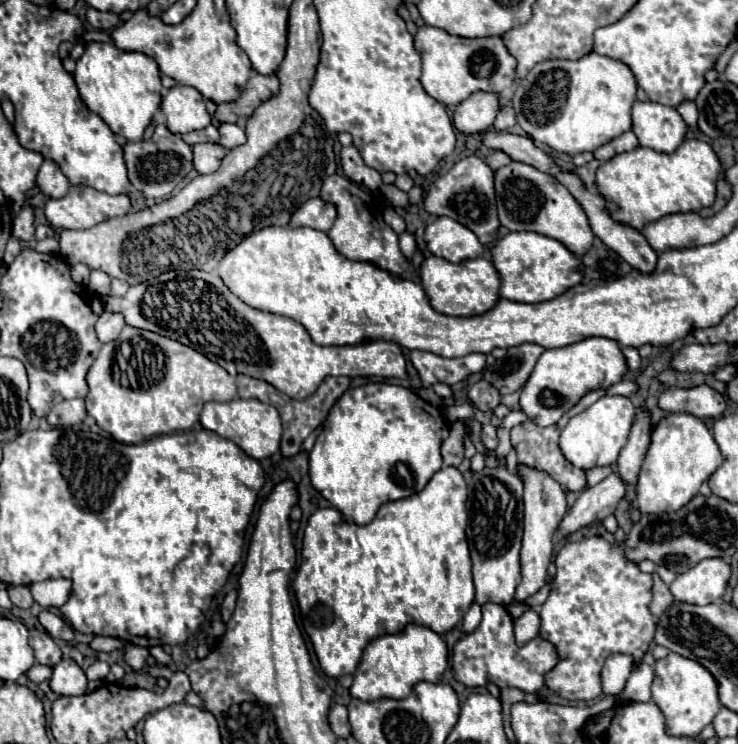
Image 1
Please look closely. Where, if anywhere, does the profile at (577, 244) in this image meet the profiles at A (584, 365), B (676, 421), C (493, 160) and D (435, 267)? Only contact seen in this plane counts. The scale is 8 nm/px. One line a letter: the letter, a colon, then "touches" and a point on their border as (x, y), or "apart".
A: apart
B: apart
C: touches (504, 165)
D: apart

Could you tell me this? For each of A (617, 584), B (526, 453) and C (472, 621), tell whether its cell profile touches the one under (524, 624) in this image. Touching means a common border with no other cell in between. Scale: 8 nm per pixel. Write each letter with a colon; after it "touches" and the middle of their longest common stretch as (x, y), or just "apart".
A: touches (539, 621)
B: apart
C: apart

